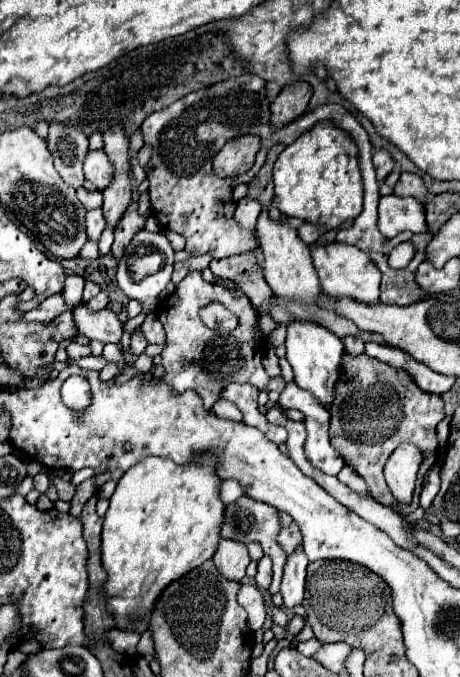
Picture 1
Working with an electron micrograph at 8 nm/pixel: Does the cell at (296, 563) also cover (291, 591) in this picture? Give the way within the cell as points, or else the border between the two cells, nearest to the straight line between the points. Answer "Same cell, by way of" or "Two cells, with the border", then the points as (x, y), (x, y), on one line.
Same cell, by way of (292, 566), (292, 578)

